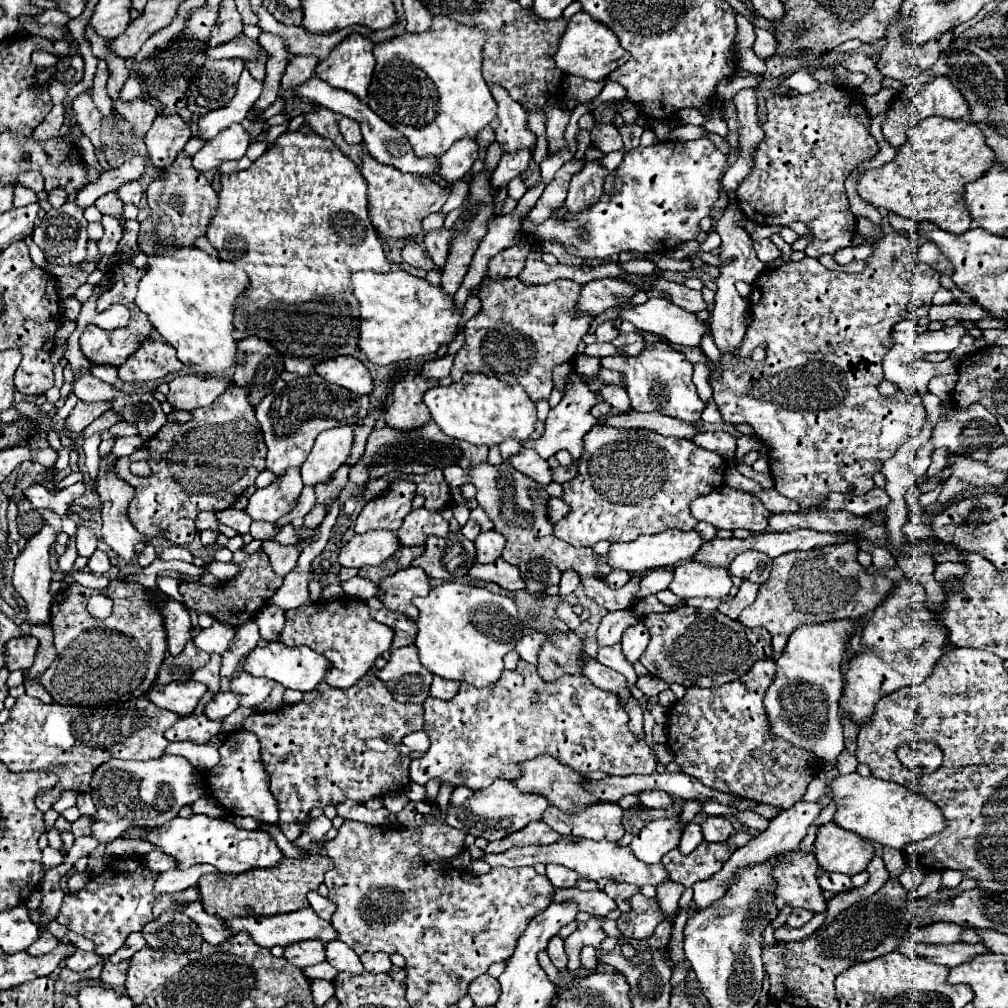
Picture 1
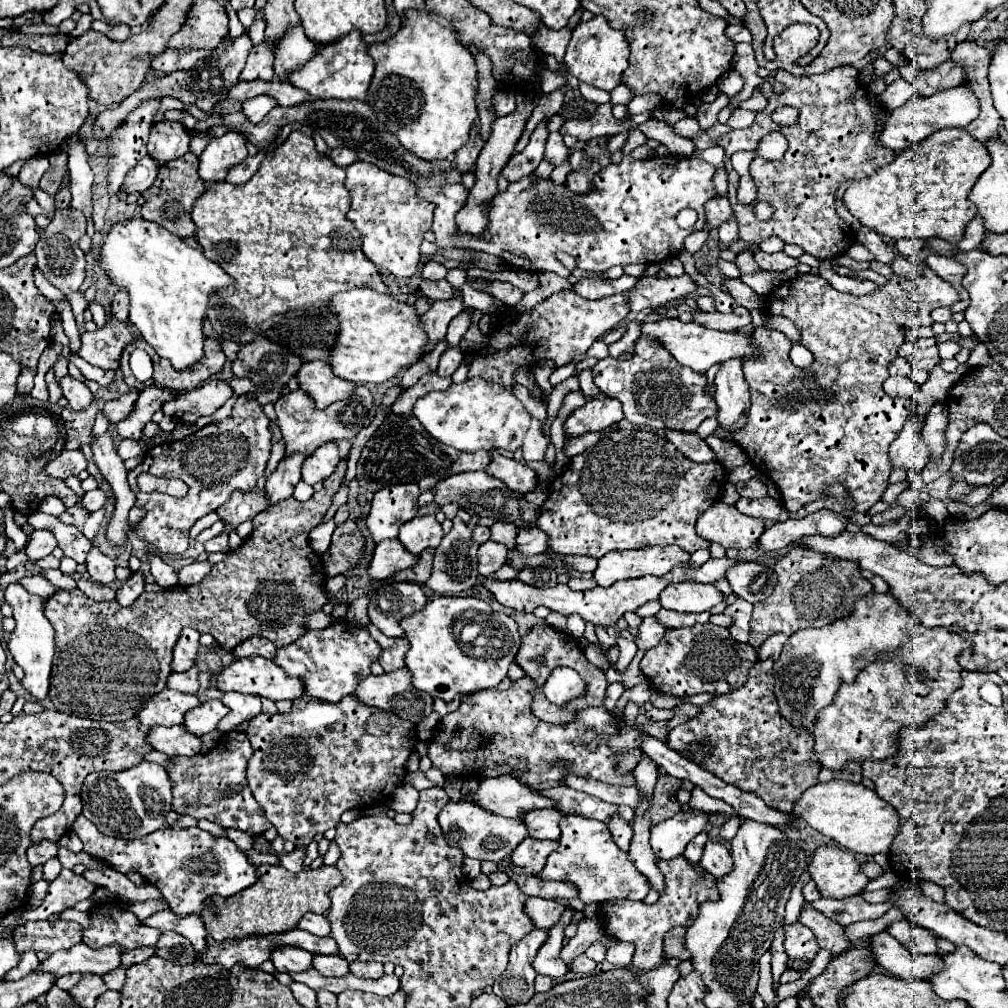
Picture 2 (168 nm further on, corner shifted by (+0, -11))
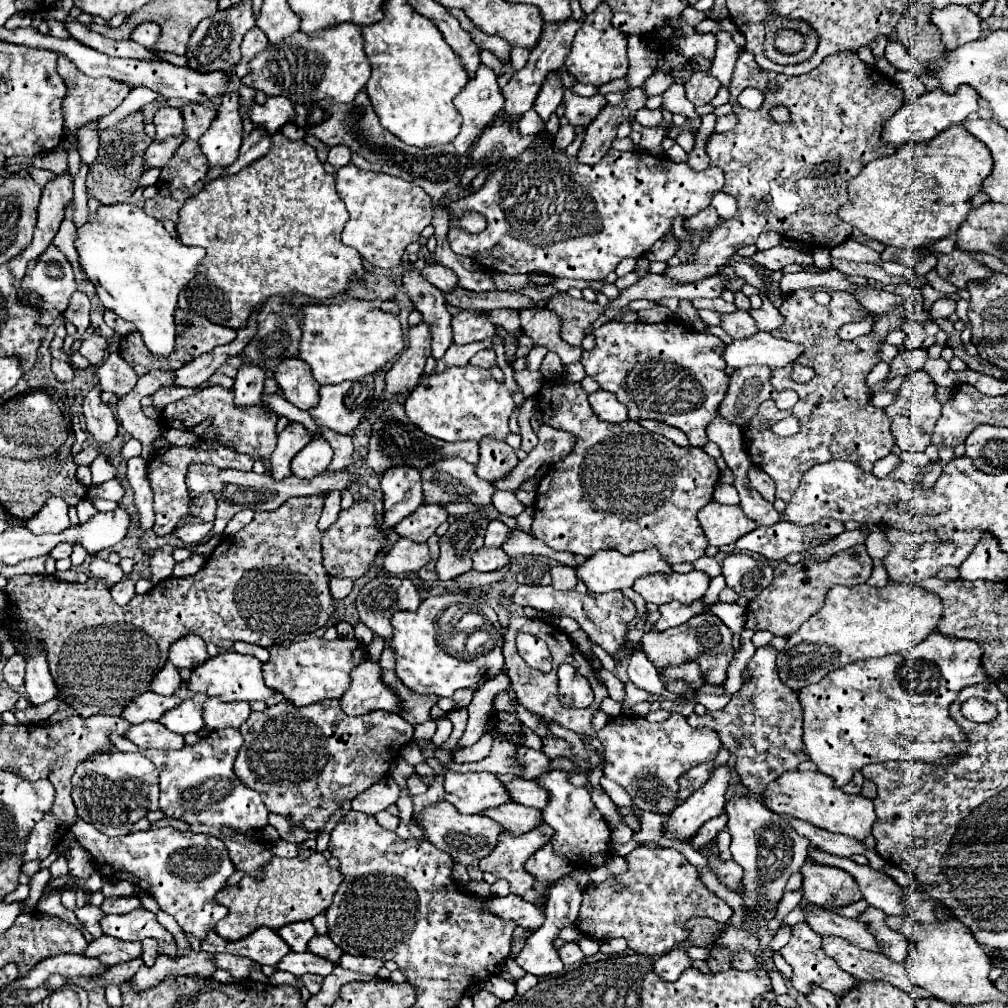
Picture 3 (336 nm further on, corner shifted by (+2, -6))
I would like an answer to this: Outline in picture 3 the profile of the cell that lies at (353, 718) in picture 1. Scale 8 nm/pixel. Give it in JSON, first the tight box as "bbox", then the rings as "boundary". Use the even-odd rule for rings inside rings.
{"bbox":[234,700,414,832],"boundary":[[[284,700],[264,712],[252,712],[240,726],[240,732],[244,736],[244,744],[234,762],[236,776],[262,796],[262,802],[272,814],[290,818],[296,826],[302,826],[308,832],[318,832],[328,824],[330,816],[340,810],[344,800],[356,798],[360,792],[390,774],[402,748],[412,742],[414,728],[400,714],[384,710],[346,716],[340,708],[340,700],[322,700],[320,704],[310,706],[294,706]]]}

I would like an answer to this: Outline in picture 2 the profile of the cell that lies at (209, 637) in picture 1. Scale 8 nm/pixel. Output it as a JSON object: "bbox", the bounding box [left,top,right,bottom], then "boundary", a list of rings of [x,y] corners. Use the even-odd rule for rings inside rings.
{"bbox":[166,665,198,693],"boundary":[[[194,665],[190,671],[184,671],[184,673],[170,673],[166,687],[180,691],[180,693],[196,693],[198,691],[198,667]]]}

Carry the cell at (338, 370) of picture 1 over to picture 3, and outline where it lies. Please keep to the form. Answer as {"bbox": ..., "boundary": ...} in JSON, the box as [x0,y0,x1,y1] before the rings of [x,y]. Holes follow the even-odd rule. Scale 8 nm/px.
{"bbox":[274,358,320,410],"boundary":[[[288,358],[276,368],[274,378],[284,392],[284,398],[302,410],[310,410],[320,400],[320,386],[316,384],[312,370],[304,360]]]}

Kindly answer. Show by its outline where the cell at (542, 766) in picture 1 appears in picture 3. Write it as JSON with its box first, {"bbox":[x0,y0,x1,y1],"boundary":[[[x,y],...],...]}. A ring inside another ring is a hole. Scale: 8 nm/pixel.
{"bbox":[444,772,512,814],"boundary":[[[446,772],[444,788],[444,798],[464,814],[482,814],[488,808],[512,802],[504,782],[500,782],[492,772]]]}

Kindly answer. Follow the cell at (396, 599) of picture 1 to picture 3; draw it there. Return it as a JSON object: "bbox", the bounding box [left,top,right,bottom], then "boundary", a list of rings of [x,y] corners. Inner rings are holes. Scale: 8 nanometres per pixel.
{"bbox":[356,576,420,640],"boundary":[[[378,576],[370,580],[356,598],[360,620],[378,636],[388,640],[394,632],[390,618],[398,610],[414,612],[420,606],[418,588],[408,578]]]}

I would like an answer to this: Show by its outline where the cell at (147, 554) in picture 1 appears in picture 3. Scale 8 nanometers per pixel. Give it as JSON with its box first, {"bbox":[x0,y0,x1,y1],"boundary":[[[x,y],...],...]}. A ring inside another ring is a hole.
{"bbox":[110,578,136,606],"boundary":[[[122,578],[120,582],[116,582],[110,592],[112,592],[112,598],[118,606],[126,606],[134,596],[136,596],[136,590],[134,590],[134,580],[132,578]]]}

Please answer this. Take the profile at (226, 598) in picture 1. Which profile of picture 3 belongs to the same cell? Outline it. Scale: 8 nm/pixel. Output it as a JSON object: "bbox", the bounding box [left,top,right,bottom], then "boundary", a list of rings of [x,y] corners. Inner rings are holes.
{"bbox":[4,494,334,716],"boundary":[[[326,494],[292,496],[272,512],[256,510],[254,520],[236,534],[226,536],[194,576],[170,576],[150,592],[132,598],[126,606],[118,606],[112,600],[110,590],[96,578],[88,578],[84,584],[62,582],[54,576],[38,574],[10,578],[4,592],[16,600],[16,608],[8,608],[10,624],[6,628],[10,630],[10,636],[18,636],[26,630],[44,644],[50,674],[70,708],[82,708],[82,716],[120,714],[136,696],[150,690],[152,678],[168,660],[170,646],[186,634],[202,634],[202,640],[212,642],[222,650],[230,650],[238,640],[268,648],[312,634],[328,622],[334,604],[328,590],[330,576],[324,570],[320,554],[322,532],[316,528],[324,510],[324,498]]]}

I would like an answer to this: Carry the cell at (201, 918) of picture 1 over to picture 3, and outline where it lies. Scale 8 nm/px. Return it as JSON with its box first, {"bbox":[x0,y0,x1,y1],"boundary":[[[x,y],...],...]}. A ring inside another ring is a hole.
{"bbox":[102,908,172,940],"boundary":[[[138,908],[130,914],[108,914],[102,918],[102,932],[120,940],[144,940],[144,938],[156,938],[156,940],[172,940],[172,934],[156,920],[156,914],[152,914],[146,908]]]}

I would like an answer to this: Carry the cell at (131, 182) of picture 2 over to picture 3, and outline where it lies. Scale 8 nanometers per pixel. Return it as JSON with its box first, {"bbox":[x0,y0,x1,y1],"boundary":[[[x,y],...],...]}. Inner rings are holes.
{"bbox":[144,138,182,168],"boundary":[[[176,138],[168,140],[168,142],[152,142],[144,154],[146,168],[164,168],[164,164],[168,164],[168,160],[172,158],[174,150],[180,144],[182,144],[182,140],[176,140]]]}

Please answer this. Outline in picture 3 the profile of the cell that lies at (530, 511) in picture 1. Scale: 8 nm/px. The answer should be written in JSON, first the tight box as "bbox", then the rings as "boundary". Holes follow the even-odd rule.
{"bbox":[420,458,496,506],"boundary":[[[460,458],[438,460],[420,474],[426,504],[472,502],[476,506],[490,506],[496,492],[492,482],[478,478],[476,468]]]}

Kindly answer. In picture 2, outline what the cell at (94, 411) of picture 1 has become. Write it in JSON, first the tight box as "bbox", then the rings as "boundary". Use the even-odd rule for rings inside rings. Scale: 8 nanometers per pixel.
{"bbox":[102,391,140,423],"boundary":[[[130,391],[130,393],[126,393],[126,395],[122,395],[122,397],[114,399],[114,401],[108,401],[102,411],[110,419],[110,423],[118,423],[118,421],[126,419],[132,413],[138,395],[140,395],[140,391]]]}

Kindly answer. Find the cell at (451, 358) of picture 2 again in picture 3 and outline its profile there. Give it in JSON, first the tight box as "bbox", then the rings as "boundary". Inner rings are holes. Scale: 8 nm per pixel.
{"bbox":[402,270,454,360],"boundary":[[[416,270],[404,272],[402,284],[408,296],[412,298],[414,308],[422,312],[424,322],[432,326],[432,356],[440,360],[448,346],[454,344],[452,316],[446,310],[446,300],[442,292],[434,284],[428,284]]]}

